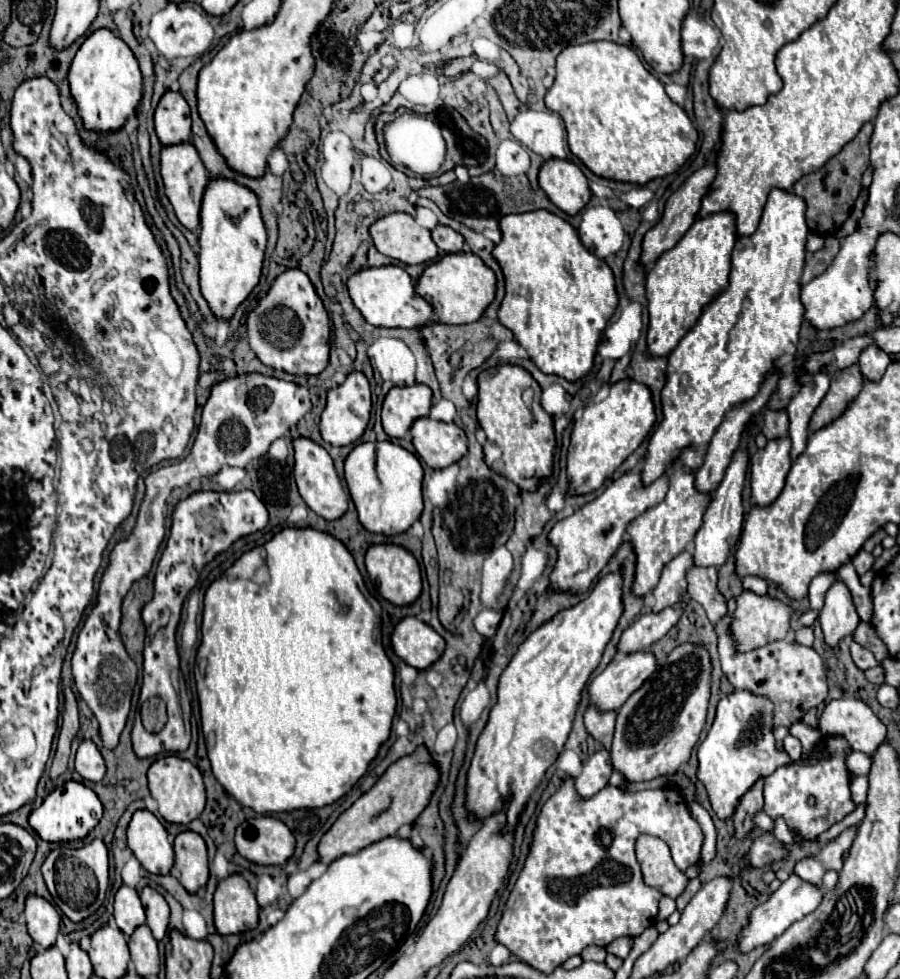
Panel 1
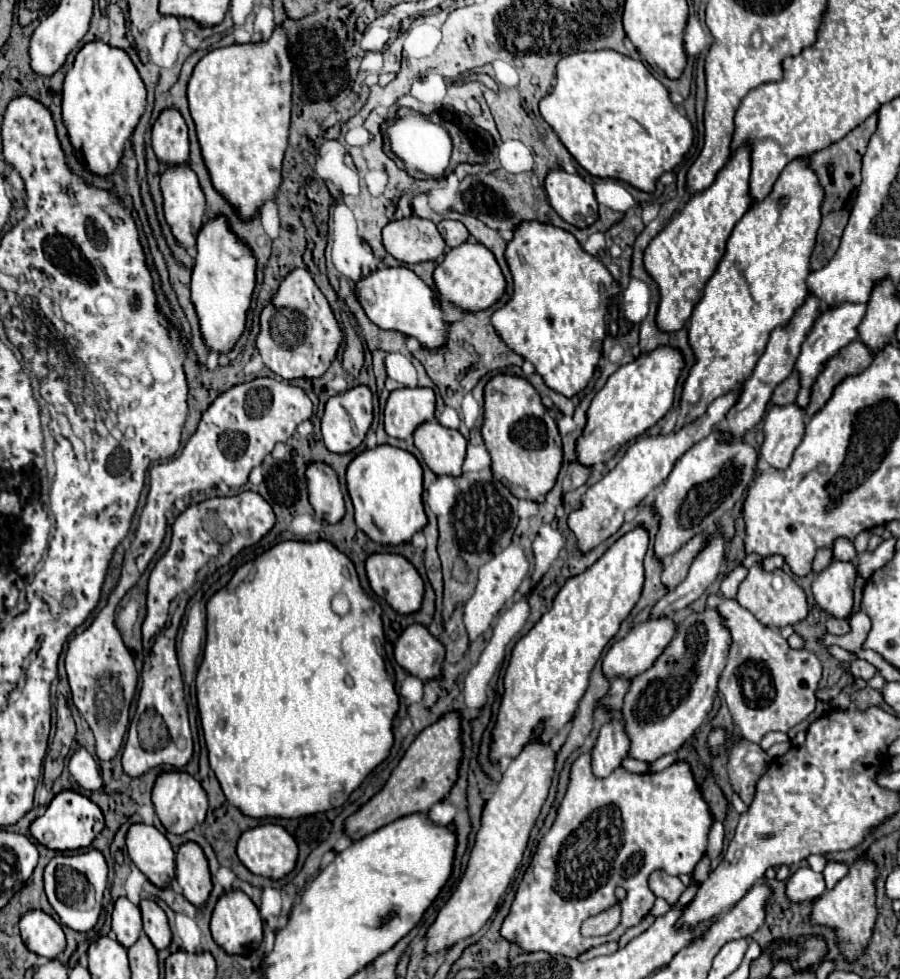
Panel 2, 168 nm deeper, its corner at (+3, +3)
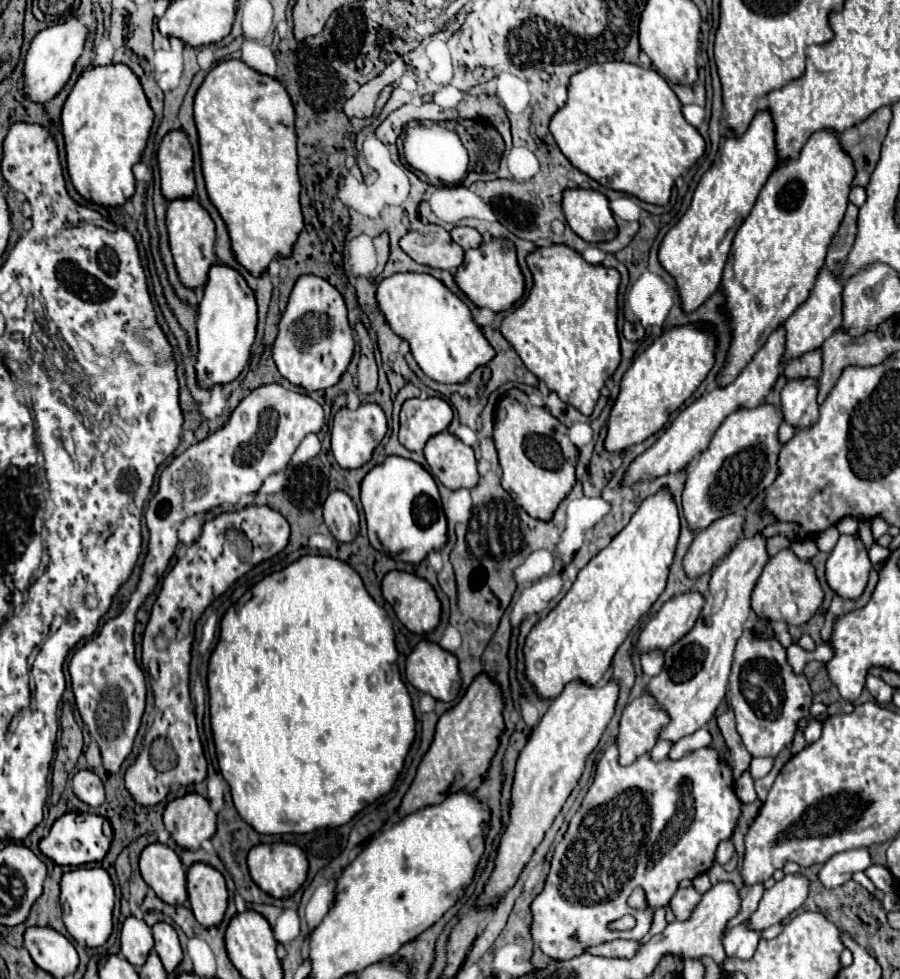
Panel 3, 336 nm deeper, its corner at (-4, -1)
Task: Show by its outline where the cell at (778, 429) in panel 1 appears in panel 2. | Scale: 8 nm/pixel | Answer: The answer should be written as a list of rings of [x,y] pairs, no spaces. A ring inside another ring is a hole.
[[[797,370],[791,372],[789,378],[785,378],[773,392],[771,396],[771,402],[773,404],[789,404],[789,402],[795,402],[797,398],[797,390],[799,390],[799,378],[797,378]]]

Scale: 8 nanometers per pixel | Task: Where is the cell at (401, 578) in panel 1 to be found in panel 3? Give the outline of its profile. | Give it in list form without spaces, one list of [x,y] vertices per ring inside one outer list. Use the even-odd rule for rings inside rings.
[[[392,570],[382,580],[382,594],[400,622],[414,634],[432,632],[440,620],[440,602],[428,580]]]

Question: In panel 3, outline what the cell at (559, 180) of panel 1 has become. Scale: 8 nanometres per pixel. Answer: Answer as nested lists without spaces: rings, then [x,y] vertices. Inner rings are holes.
[[[568,188],[564,190],[562,210],[568,226],[586,242],[612,240],[616,222],[608,208],[608,198],[596,190]]]

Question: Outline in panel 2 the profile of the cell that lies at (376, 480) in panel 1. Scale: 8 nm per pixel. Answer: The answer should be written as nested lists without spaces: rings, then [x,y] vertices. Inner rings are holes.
[[[377,446],[355,456],[347,468],[347,488],[355,506],[357,526],[377,544],[399,546],[427,526],[423,510],[423,470],[417,458],[401,448]]]

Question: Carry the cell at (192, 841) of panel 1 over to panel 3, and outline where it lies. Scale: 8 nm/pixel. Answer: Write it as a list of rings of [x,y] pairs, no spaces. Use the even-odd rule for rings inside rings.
[[[194,862],[188,868],[188,900],[202,926],[210,928],[220,924],[228,906],[224,876],[210,864]]]

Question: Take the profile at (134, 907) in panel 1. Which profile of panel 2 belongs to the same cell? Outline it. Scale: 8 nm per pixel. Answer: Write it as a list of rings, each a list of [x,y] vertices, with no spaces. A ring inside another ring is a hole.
[[[119,898],[113,910],[113,932],[121,946],[129,948],[141,936],[141,910],[127,898]]]

